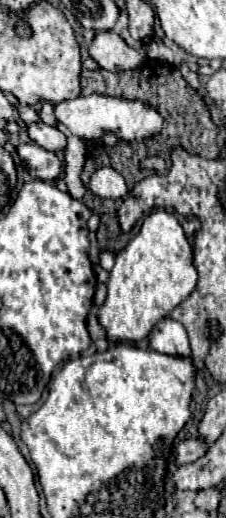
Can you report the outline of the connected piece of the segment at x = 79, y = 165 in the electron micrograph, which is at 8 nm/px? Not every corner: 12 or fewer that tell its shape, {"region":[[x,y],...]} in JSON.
{"region":[[57,125],[67,137],[65,185],[73,199],[85,195],[81,171],[85,141],[65,125]]}

